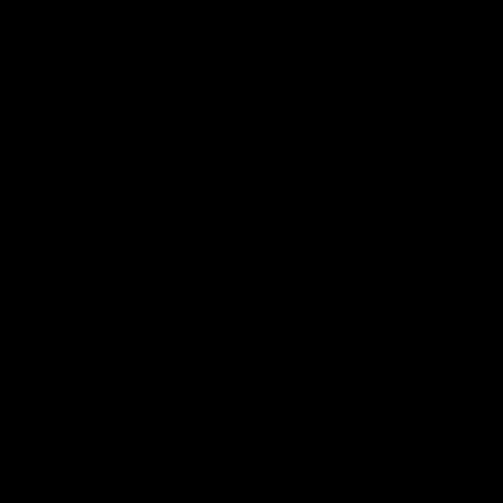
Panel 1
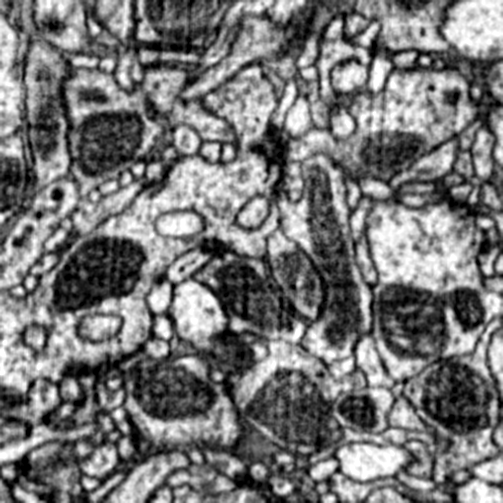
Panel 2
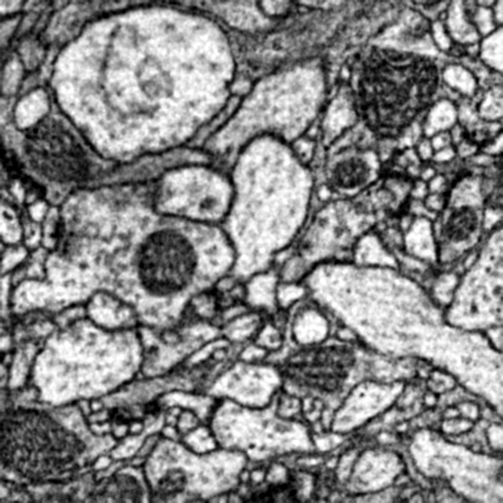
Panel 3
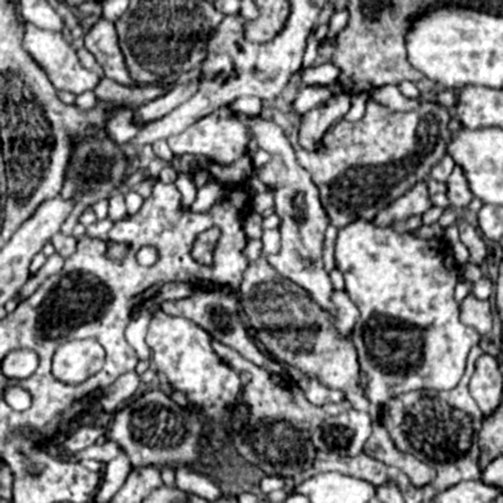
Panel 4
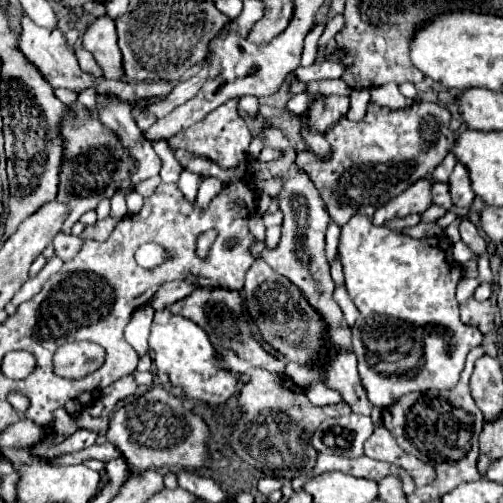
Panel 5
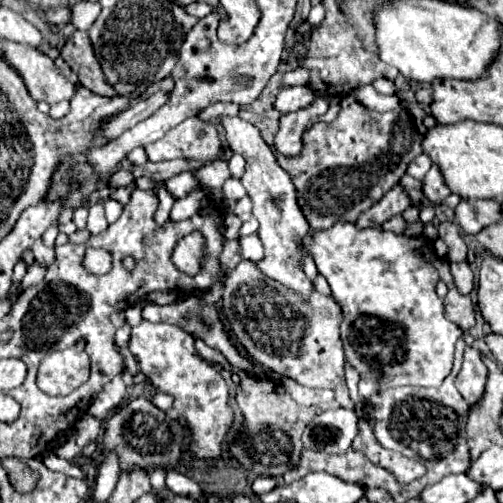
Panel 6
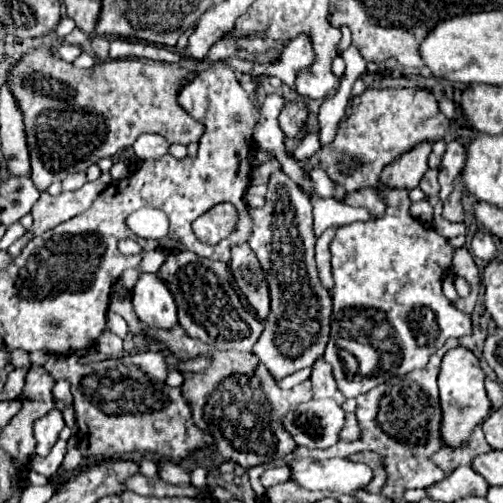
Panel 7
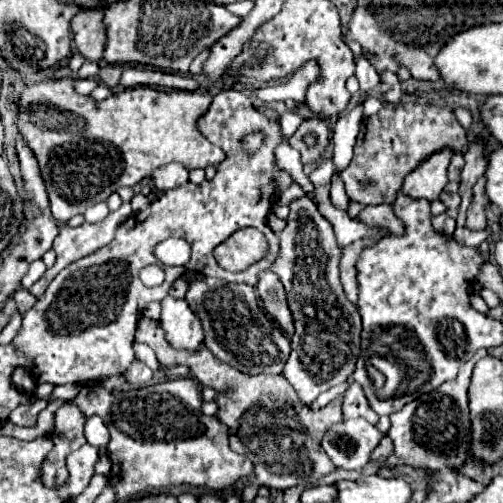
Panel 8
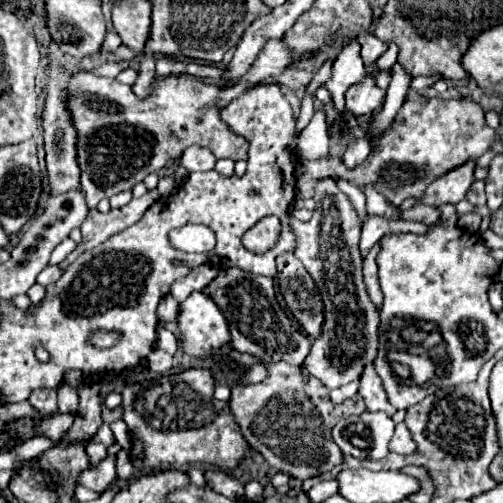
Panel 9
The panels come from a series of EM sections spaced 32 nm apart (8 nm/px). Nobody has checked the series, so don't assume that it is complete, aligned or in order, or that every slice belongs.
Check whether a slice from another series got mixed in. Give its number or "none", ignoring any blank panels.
3

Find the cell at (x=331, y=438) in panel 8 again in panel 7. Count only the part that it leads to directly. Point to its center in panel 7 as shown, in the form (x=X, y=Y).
(x=317, y=424)

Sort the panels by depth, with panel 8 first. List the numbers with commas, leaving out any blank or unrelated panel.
8, 7, 9, 2, 5, 4, 6

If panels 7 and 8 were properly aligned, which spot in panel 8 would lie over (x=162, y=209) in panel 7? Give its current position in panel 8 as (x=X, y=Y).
(x=183, y=237)

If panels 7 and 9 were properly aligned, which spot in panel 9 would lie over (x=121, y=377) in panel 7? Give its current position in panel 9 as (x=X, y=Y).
(x=171, y=392)

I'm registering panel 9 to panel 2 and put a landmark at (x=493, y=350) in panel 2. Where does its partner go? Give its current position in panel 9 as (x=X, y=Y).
(x=495, y=380)

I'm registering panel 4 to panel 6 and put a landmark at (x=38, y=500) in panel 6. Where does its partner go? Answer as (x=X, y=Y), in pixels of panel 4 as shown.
(x=47, y=489)

